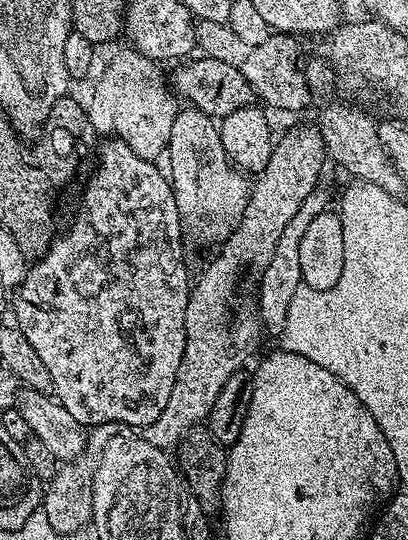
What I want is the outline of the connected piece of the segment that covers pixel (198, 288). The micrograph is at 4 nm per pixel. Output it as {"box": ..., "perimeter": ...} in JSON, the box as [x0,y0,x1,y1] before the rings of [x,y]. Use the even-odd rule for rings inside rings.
{"box":[145,125,323,447],"perimeter":[[[314,125],[295,126],[274,143],[268,164],[254,179],[239,226],[222,240],[219,255],[208,264],[199,283],[190,287],[185,308],[185,356],[181,356],[181,368],[177,368],[165,412],[145,430],[154,446],[174,447],[184,432],[198,427],[213,408],[225,380],[244,365],[243,357],[254,348],[261,326],[252,303],[250,306],[239,291],[243,273],[250,266],[258,267],[269,260],[277,236],[297,216],[297,208],[301,208],[305,196],[317,188],[323,162],[323,136]]]}

